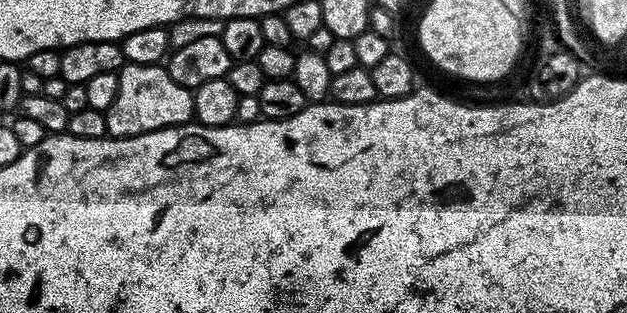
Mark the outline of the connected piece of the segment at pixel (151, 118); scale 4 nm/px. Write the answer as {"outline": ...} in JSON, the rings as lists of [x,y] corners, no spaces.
{"outline":[[[124,63],[118,74],[117,98],[106,112],[108,137],[140,136],[192,123],[195,114],[192,89],[173,82],[163,64]]]}

